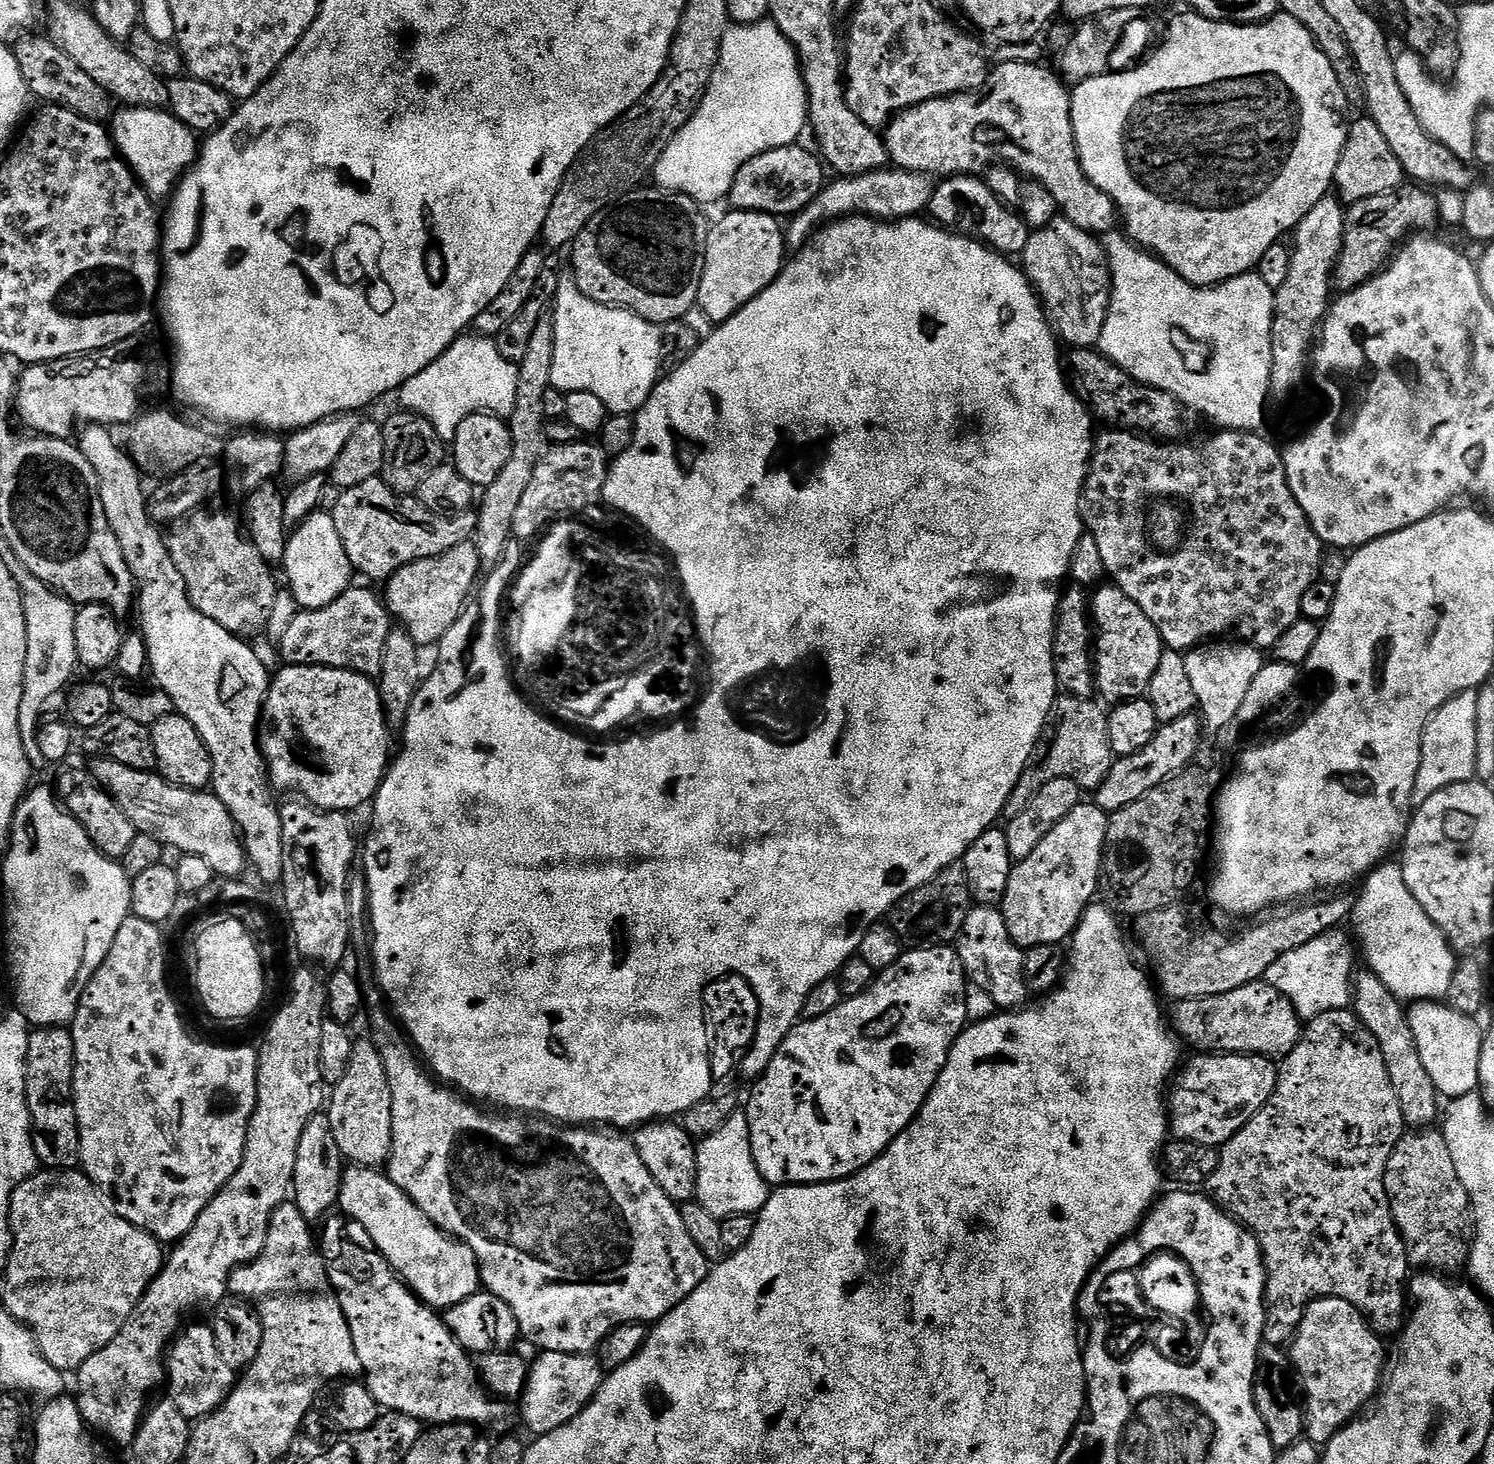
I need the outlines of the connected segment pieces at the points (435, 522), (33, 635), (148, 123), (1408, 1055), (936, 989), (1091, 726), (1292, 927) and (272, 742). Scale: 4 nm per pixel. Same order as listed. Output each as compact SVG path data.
M377 478L370 482L362 482L362 486L345 488L338 498L338 504L334 506L331 516L337 526L338 536L353 569L372 580L387 582L402 566L412 564L422 558L430 558L458 546L458 542L471 540L476 534L476 513L469 510L459 512L456 516L436 516L427 512L420 501L409 499L408 508L403 504L401 497L393 492L383 479Z
M24 574L18 580L24 592L23 612L27 624L26 667L23 671L22 703L19 711L19 733L22 734L23 749L33 773L40 774L48 761L38 748L40 714L44 704L54 697L77 669L77 646L74 644L74 618L77 607L71 600L53 592L42 581Z
M128 108L111 117L110 135L116 151L131 168L140 187L153 198L168 196L176 183L195 165L198 155L198 136L172 115L157 108Z
M1370 970L1357 971L1354 976L1354 1011L1356 1017L1374 1034L1378 1046L1382 1050L1382 1058L1386 1062L1386 1070L1390 1074L1390 1082L1394 1086L1394 1094L1398 1094L1398 1102L1402 1106L1402 1118L1405 1125L1412 1130L1428 1130L1432 1124L1441 1119L1442 1097L1434 1086L1430 1074L1426 1074L1426 1066L1422 1066L1422 1054L1418 1054L1418 1046L1414 1034L1410 1030L1408 1013L1405 1005L1389 990L1386 982L1378 978Z
M955 947L913 948L905 951L887 970L877 975L871 986L862 994L849 996L830 1014L822 1014L822 1018L801 1019L790 1034L778 1046L774 1058L768 1063L764 1075L755 1081L752 1097L748 1100L746 1111L750 1126L750 1150L754 1154L754 1162L769 1186L787 1186L789 1184L826 1184L834 1180L845 1180L855 1172L861 1172L870 1162L874 1162L886 1151L896 1139L907 1130L922 1110L934 1082L938 1082L938 1074L946 1066L946 1058L969 1023L966 1014L966 990L969 979L964 975L964 967L960 961L959 951Z
M1067 694L1057 695L1048 715L1044 735L1036 745L1036 752L1006 802L1003 814L1005 821L1018 818L1018 814L1026 810L1030 798L1034 798L1034 794L1038 794L1038 790L1042 790L1046 782L1054 782L1054 778L1070 778L1078 782L1081 790L1095 790L1102 786L1106 774L1110 774L1114 757L1110 746L1108 712L1103 708L1103 703L1100 705L1095 704L1096 702L1092 698L1083 700Z
M1344 894L1329 895L1332 896L1329 900L1316 898L1311 902L1285 907L1280 910L1285 912L1280 912L1269 920L1257 919L1252 922L1257 924L1252 924L1241 932L1227 932L1224 928L1208 928L1205 932L1195 932L1192 929L1192 920L1183 912L1183 907L1164 908L1160 912L1135 917L1136 936L1144 943L1144 948L1156 967L1154 976L1158 981L1159 991L1165 997L1168 995L1169 1001L1230 994L1230 990L1238 990L1238 986L1264 979L1270 966L1290 950L1297 950L1326 931L1339 929L1351 917L1354 903L1351 895L1340 895Z
M284 664L281 672L271 677L268 697L264 699L262 719L258 727L258 743L260 753L264 755L264 762L268 769L268 779L275 791L296 792L300 791L305 801L321 812L355 813L355 808L371 805L376 798L376 792L384 781L384 773L390 767L390 755L388 756L388 735L390 729L388 720L384 717L384 707L380 698L380 690L377 681L370 676L363 676L350 670L341 668L327 668L326 666L314 666L313 664Z

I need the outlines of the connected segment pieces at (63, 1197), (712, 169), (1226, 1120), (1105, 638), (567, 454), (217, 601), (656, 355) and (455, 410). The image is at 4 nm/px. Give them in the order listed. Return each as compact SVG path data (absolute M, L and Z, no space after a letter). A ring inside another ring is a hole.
M40 1170L37 1171L35 1176L22 1181L12 1195L11 1218L12 1253L8 1256L8 1267L3 1269L2 1272L2 1276L4 1276L3 1307L7 1308L8 1313L15 1320L22 1322L35 1334L38 1346L42 1350L46 1362L50 1362L50 1366L54 1366L59 1372L65 1374L75 1373L82 1366L82 1362L86 1358L98 1354L98 1350L106 1347L109 1340L112 1340L120 1333L121 1321L119 1319L108 1320L108 1276L121 1276L122 1279L128 1280L130 1287L143 1290L148 1287L150 1277L159 1274L162 1261L166 1256L165 1249L162 1247L161 1241L155 1240L148 1232L144 1232L138 1226L126 1222L126 1218L122 1218L113 1210L104 1193L87 1176L76 1170Z
M761 22L759 24L738 24L729 27L725 32L722 42L720 43L720 53L718 54L718 62L716 68L712 71L712 77L708 83L708 88L704 92L700 105L696 108L696 112L690 118L690 122L686 122L686 126L682 126L676 131L676 136L670 142L670 146L666 146L666 150L662 154L662 158L658 158L654 169L654 180L663 191L680 192L684 196L696 201L701 206L712 204L715 200L723 201L727 197L728 192L732 189L734 178L738 174L738 170L742 170L742 166L746 166L746 162L750 162L750 158L754 158L763 152L769 152L775 148L781 148L787 144L797 143L801 139L800 135L806 132L809 127L808 123L808 91L804 85L804 74L800 70L800 58L796 54L792 43L781 34L778 26L771 22Z
M1196 1054L1193 1057L1179 1069L1166 1096L1170 1105L1170 1132L1177 1140L1219 1149L1266 1106L1276 1089L1278 1068L1266 1056Z
M1100 586L1091 593L1090 615L1094 621L1094 671L1096 691L1105 701L1138 700L1147 693L1158 660L1166 651L1160 632L1142 610L1115 586Z
M595 443L557 444L549 447L534 470L534 478L530 478L530 486L526 486L526 494L522 494L522 502L518 502L512 527L513 537L517 541L528 540L536 535L539 537L553 522L590 507L599 496L601 499L608 483L609 467L604 449Z
M197 510L192 513L191 516L187 517L179 526L181 528L176 528L172 533L168 532L166 536L166 543L168 545L168 553L172 556L172 561L174 566L177 567L178 574L182 574L182 578L186 584L186 590L188 591L188 597L190 602L198 610L206 616L206 618L212 618L214 622L218 622L218 626L224 626L226 630L230 630L235 636L241 638L253 638L264 627L268 624L268 615L272 612L272 607L276 604L276 580L272 577L272 572L270 569L269 561L263 560L260 554L258 554L255 546L253 546L252 541L248 539L247 535L242 531L242 524L239 519L236 520L228 512L204 512L208 510Z
M564 270L556 284L556 309L551 309L550 315L554 326L552 387L565 394L594 394L613 416L639 412L662 376L661 329L629 308L599 304L586 298L568 270Z
M465 334L452 343L421 374L408 379L398 390L400 406L430 421L443 443L451 443L458 426L474 413L507 418L514 410L518 366L502 358L491 337Z

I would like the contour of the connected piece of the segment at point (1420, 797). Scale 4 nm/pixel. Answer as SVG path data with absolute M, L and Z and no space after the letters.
M1477 689L1462 691L1454 698L1447 700L1443 706L1428 720L1424 727L1422 754L1415 779L1415 790L1412 802L1415 807L1421 806L1431 795L1446 786L1462 784L1475 777L1477 768L1477 726L1478 698Z

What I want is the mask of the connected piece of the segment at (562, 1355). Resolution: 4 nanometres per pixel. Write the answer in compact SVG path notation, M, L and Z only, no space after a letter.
M540 1352L537 1360L531 1361L528 1369L528 1381L524 1387L520 1412L524 1415L524 1424L532 1431L533 1437L545 1436L558 1426L566 1426L589 1404L596 1392L600 1391L600 1384L606 1379L605 1369L595 1355L583 1352Z

